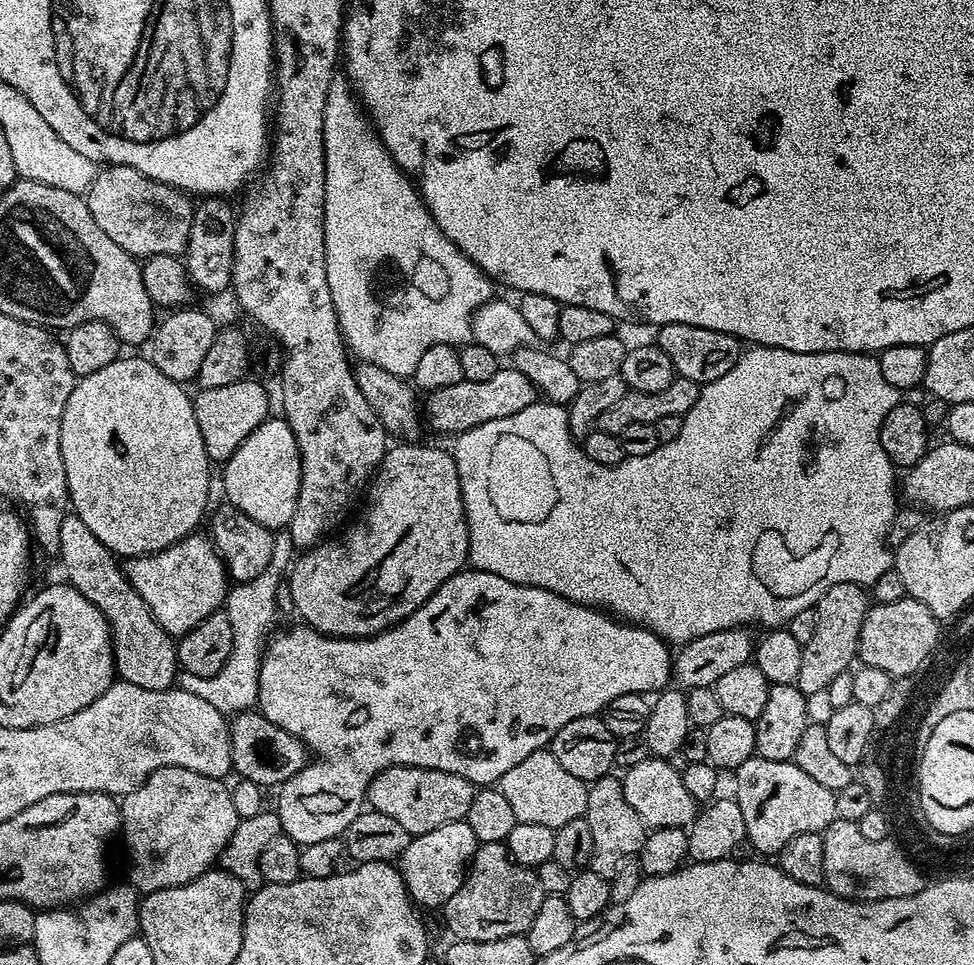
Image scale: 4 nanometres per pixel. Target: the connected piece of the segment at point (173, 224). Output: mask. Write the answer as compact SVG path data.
M110 164L97 171L86 193L88 209L106 238L118 242L131 256L180 256L190 238L194 200L189 193L158 182L130 166Z

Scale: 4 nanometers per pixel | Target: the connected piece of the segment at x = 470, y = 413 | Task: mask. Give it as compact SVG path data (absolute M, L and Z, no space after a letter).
M501 366L498 374L486 378L486 382L454 382L454 386L446 386L442 390L427 393L422 404L422 416L436 432L452 432L459 434L478 426L482 422L490 422L494 418L510 418L510 414L518 414L518 410L526 410L526 406L537 403L536 387L515 366Z

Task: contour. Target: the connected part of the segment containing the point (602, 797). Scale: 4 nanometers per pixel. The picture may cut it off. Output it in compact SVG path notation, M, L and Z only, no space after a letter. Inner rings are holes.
M609 774L588 784L588 810L590 834L594 837L591 871L602 874L602 878L611 881L613 872L628 856L636 856L646 835L646 826L638 813L626 802L621 777Z

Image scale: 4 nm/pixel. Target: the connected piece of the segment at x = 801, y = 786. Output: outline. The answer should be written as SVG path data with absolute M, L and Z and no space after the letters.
M751 756L742 766L734 770L736 776L736 792L734 798L742 810L742 822L746 822L746 839L753 843L757 853L772 852L778 854L794 834L806 834L807 832L823 833L830 822L836 819L834 810L834 798L836 793L826 790L815 778L810 778L792 760L767 760L761 756Z

